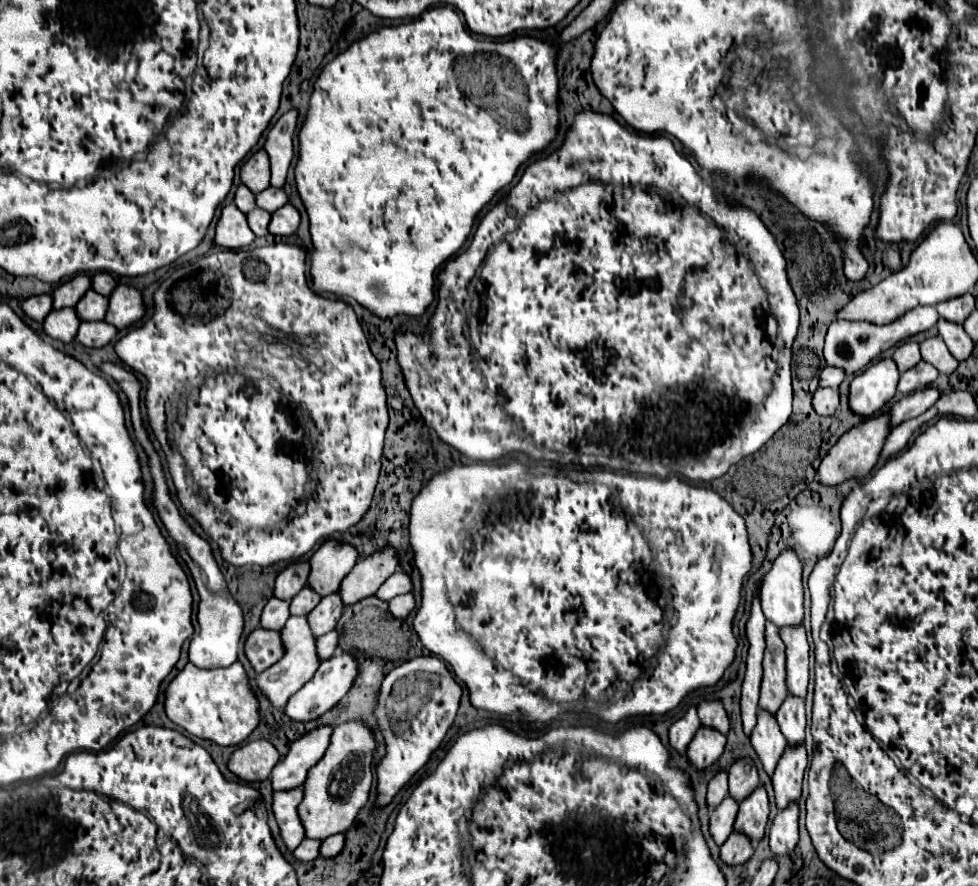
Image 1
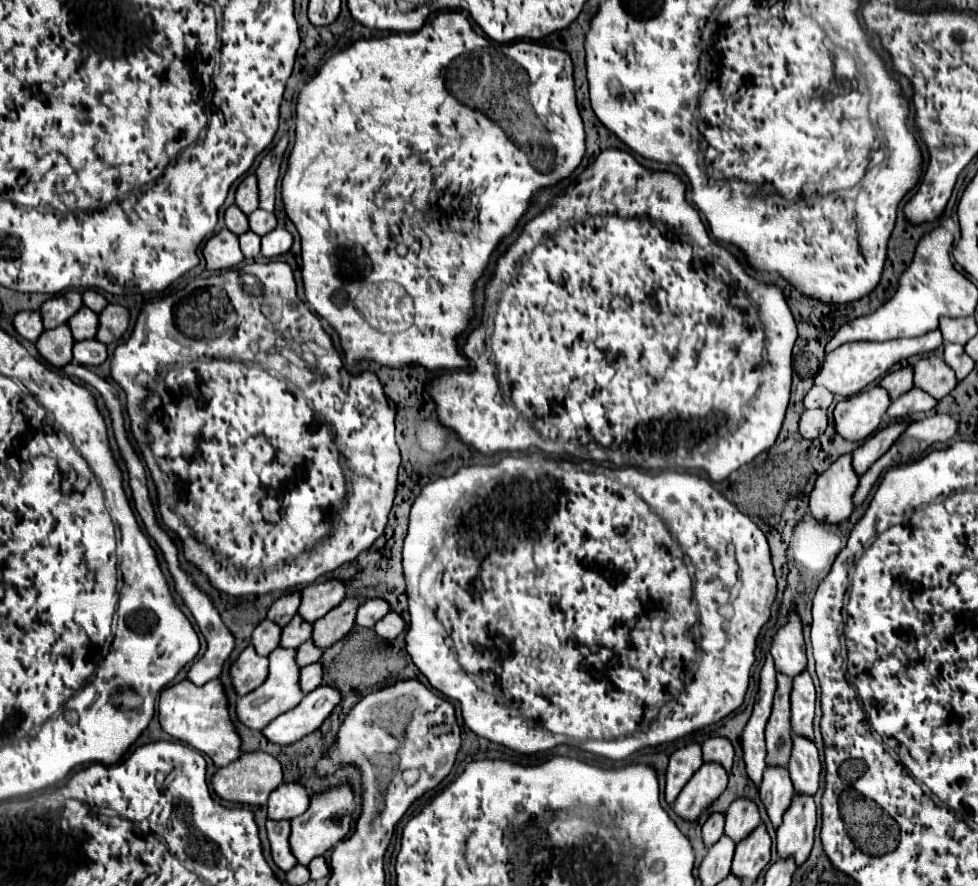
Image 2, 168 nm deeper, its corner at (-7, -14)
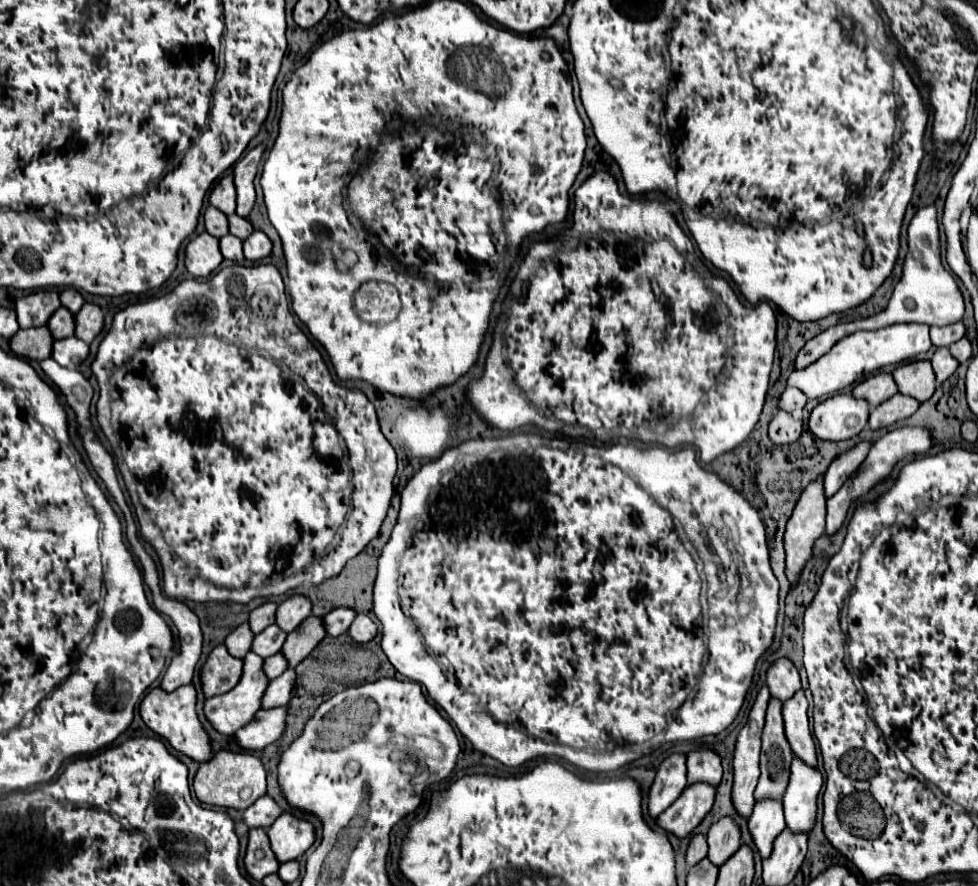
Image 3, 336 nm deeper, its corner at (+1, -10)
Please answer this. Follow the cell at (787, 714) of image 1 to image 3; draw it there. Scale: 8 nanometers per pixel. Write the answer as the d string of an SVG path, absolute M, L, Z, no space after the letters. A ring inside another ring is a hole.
M793 759L789 787L783 795L783 811L789 831L809 833L813 829L821 785L823 779L817 769L811 769L805 763L799 763L799 759Z

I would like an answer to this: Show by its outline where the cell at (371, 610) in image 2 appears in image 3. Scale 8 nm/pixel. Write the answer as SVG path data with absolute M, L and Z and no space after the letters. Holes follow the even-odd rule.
M339 607L339 609L333 609L329 611L325 617L323 617L323 627L325 627L325 633L329 637L339 637L347 631L347 627L351 625L351 619L355 617L357 613L353 609L345 609L345 607Z

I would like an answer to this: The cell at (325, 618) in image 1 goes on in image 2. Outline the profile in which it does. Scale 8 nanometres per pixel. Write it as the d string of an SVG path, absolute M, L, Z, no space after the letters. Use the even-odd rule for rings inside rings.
M313 639L305 641L305 643L297 649L299 667L305 667L305 665L309 665L309 663L319 661L319 659L321 659L321 655L323 655L323 649L319 649L319 647L315 645L315 641L313 641Z

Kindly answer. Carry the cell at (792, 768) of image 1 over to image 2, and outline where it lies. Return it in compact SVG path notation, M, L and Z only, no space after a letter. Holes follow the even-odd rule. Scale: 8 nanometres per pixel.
M795 795L783 823L777 829L777 851L779 857L793 855L797 865L801 865L813 847L815 831L815 803L811 795Z

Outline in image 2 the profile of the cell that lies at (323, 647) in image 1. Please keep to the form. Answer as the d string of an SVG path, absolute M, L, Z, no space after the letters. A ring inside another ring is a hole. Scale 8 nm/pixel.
M311 663L307 667L301 669L301 683L303 683L303 693L313 691L315 687L319 687L323 681L323 663Z

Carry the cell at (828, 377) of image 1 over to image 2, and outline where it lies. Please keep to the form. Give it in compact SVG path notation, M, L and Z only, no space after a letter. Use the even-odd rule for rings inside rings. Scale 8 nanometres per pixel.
M813 387L807 395L805 395L805 409L827 409L833 401L831 391L827 391L825 387Z

